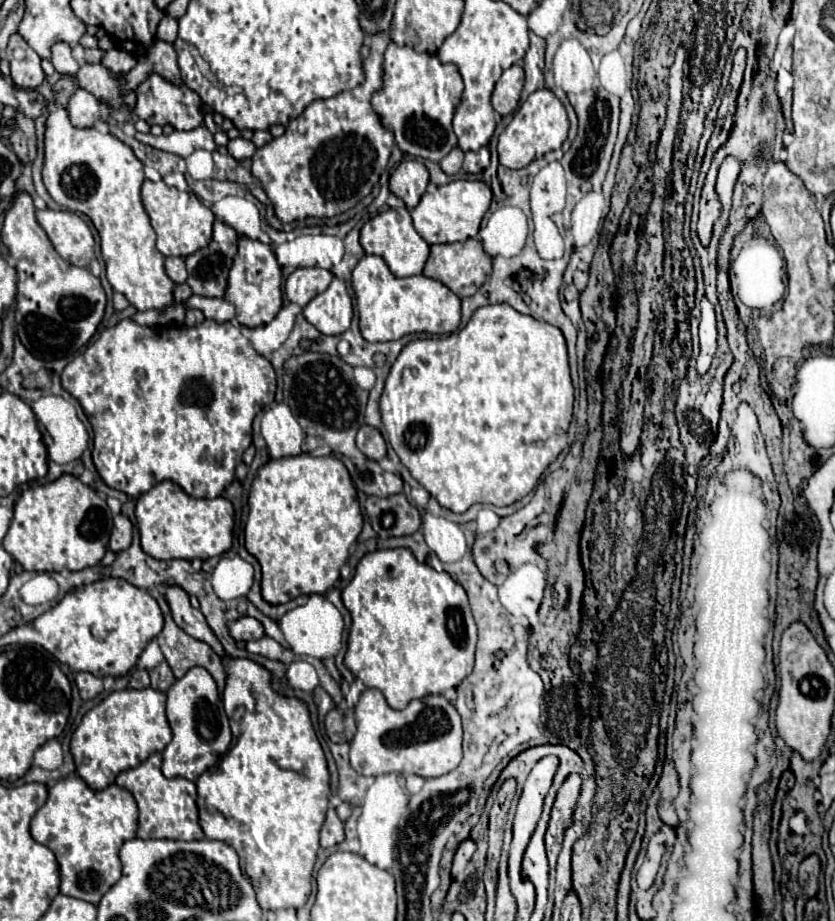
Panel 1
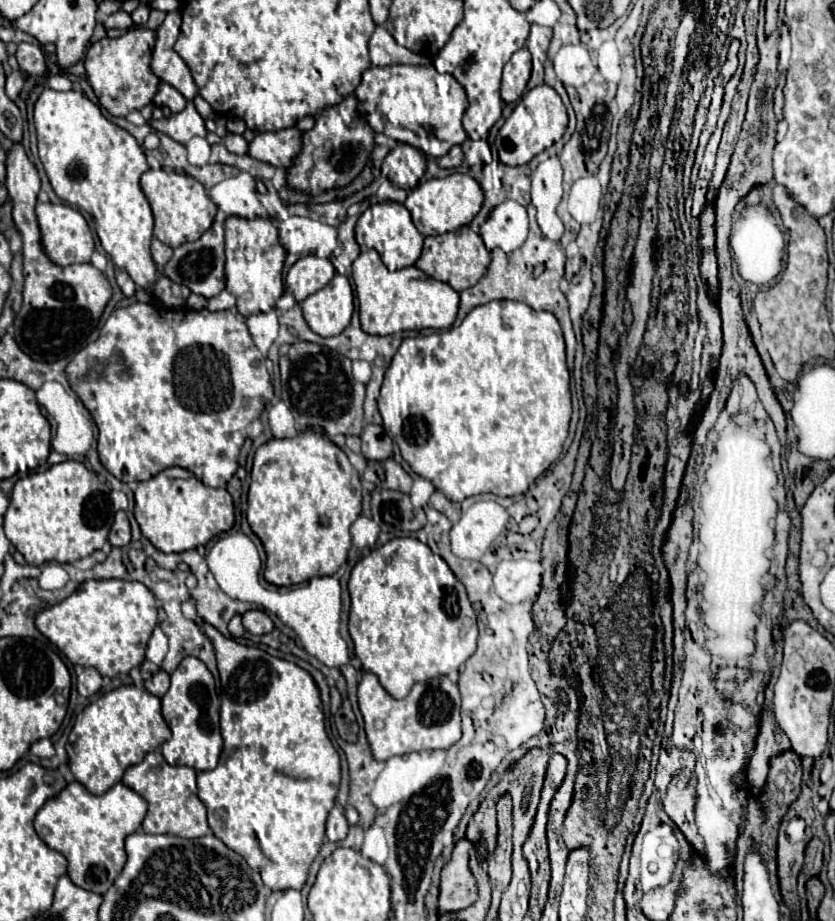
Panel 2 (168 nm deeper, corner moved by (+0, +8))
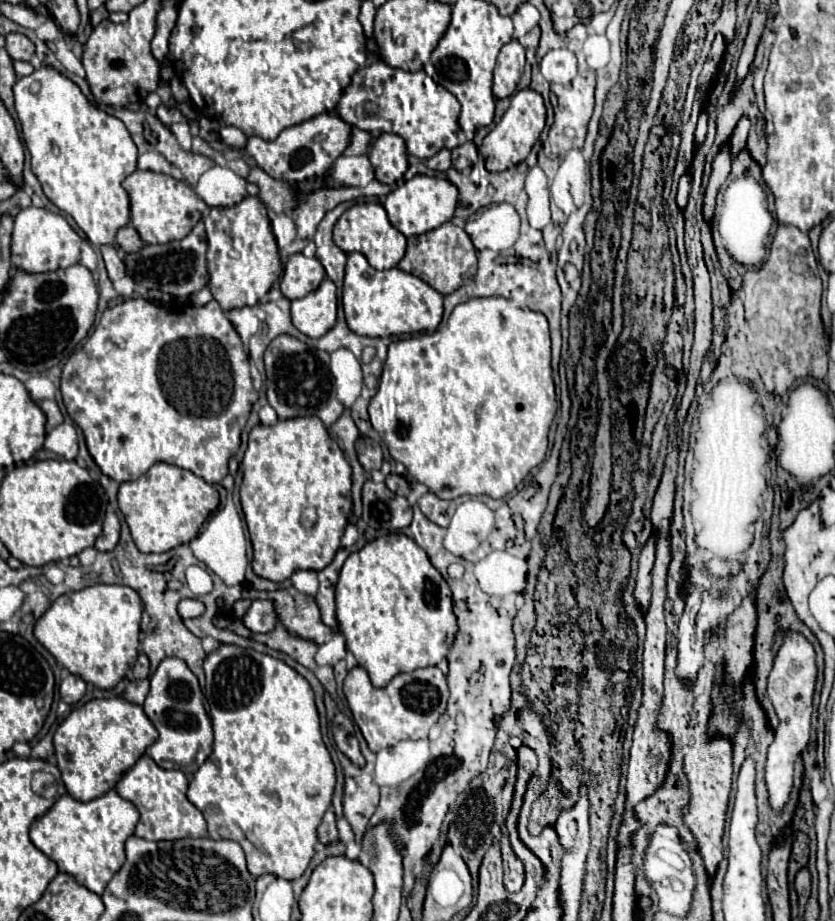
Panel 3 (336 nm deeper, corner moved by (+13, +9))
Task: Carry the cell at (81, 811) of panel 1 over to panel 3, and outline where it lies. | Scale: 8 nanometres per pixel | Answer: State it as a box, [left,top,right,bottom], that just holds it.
[30,790,140,894]

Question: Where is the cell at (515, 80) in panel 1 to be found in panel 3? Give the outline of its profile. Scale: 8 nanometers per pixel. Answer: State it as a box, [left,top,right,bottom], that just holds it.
[492,38,526,98]

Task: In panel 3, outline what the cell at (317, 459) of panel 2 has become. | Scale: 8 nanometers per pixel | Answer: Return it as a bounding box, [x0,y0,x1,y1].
[240,416,352,582]

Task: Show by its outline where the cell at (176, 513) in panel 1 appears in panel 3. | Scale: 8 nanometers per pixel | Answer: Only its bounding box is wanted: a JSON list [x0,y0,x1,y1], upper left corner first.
[118,462,220,552]

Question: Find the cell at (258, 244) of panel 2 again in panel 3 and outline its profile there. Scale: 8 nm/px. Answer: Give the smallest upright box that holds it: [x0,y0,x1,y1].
[204,196,282,310]

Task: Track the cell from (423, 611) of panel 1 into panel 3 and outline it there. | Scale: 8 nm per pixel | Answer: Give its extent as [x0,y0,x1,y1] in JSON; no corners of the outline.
[336,534,458,688]

